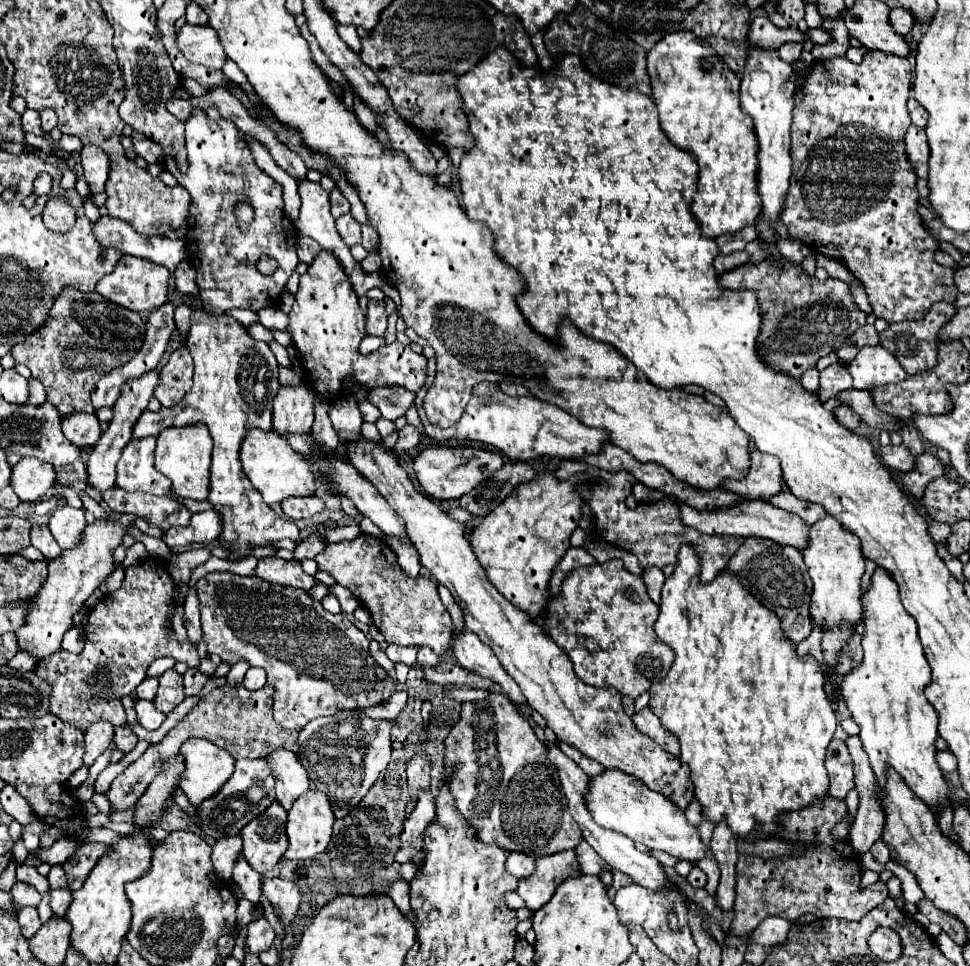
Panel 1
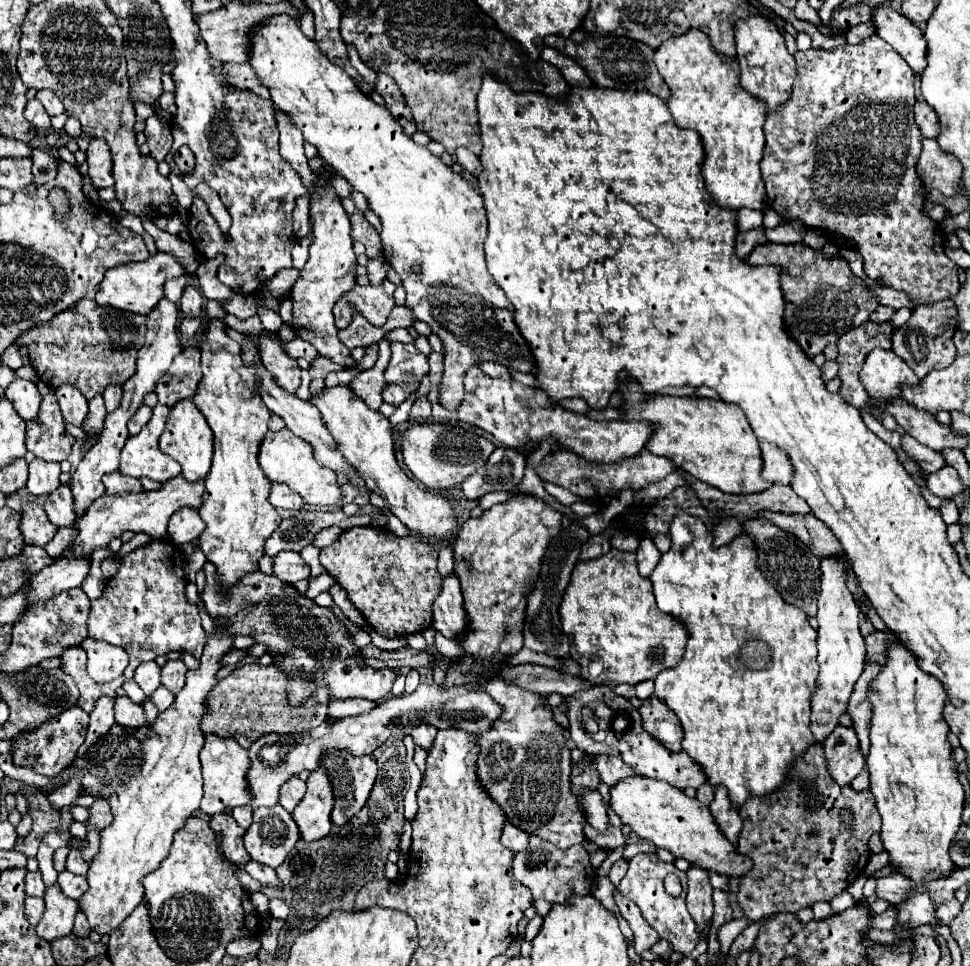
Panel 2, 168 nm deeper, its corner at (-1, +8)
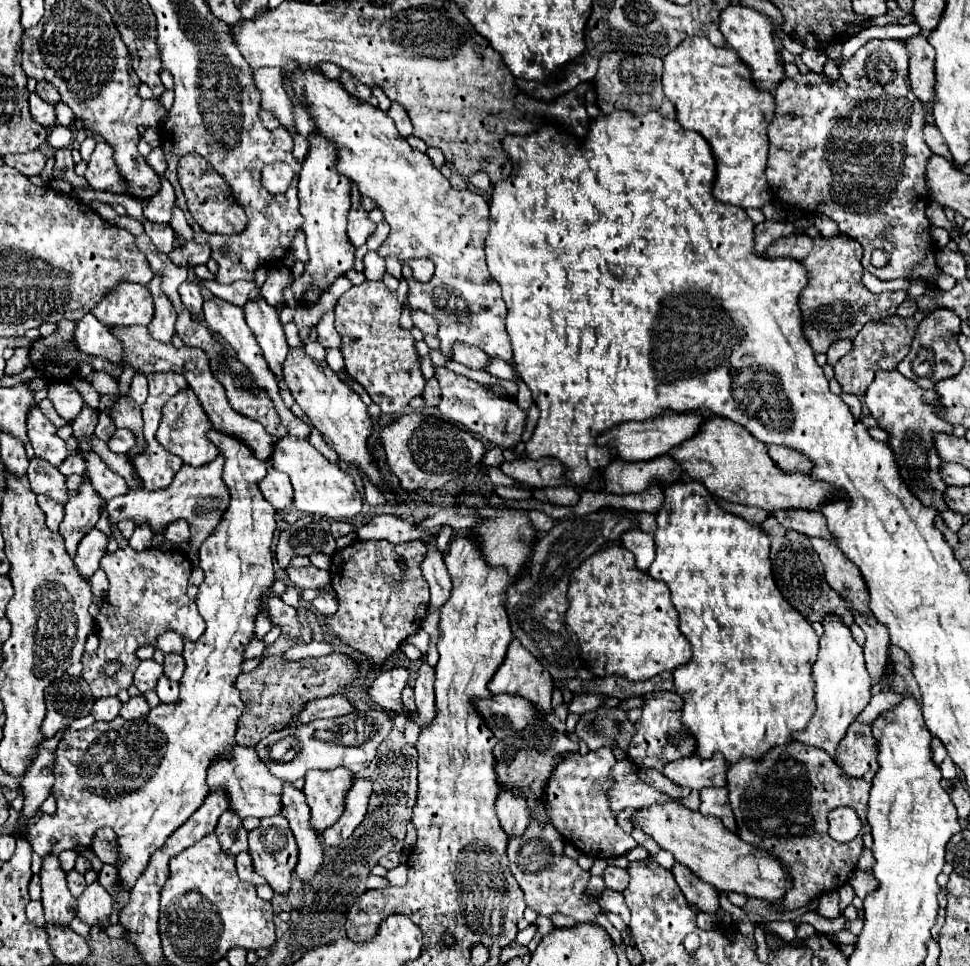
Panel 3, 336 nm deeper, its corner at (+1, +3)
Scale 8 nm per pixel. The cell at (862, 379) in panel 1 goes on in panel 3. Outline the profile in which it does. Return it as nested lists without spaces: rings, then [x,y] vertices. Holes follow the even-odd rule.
[[[876,371],[872,385],[866,391],[864,403],[870,415],[878,421],[878,425],[890,433],[888,445],[896,455],[896,463],[900,467],[900,475],[906,481],[908,489],[922,501],[926,507],[934,507],[936,511],[946,511],[948,505],[942,501],[942,489],[946,489],[944,481],[938,477],[940,457],[934,449],[934,433],[952,433],[952,425],[942,421],[938,413],[934,413],[932,403],[938,401],[936,391],[926,391],[918,387],[914,381],[894,371]]]

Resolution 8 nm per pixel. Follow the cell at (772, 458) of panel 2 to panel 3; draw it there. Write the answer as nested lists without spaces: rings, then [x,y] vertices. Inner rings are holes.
[[[770,445],[768,455],[776,463],[776,467],[786,473],[810,473],[812,469],[812,463],[808,461],[808,457],[802,457],[802,453],[796,453],[786,447]]]

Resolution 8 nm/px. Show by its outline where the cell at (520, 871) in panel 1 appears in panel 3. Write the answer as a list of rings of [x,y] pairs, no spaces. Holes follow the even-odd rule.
[[[500,791],[496,801],[496,813],[500,819],[500,827],[506,831],[508,837],[522,837],[530,821],[526,813],[526,801],[514,797],[514,793],[510,791]]]

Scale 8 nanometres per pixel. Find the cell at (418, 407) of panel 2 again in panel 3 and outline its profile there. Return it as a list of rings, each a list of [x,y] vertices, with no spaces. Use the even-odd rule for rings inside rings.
[[[430,379],[426,383],[426,389],[422,393],[422,399],[424,399],[424,405],[426,407],[436,407],[438,401],[440,401],[440,389],[438,389],[438,381],[436,379]]]

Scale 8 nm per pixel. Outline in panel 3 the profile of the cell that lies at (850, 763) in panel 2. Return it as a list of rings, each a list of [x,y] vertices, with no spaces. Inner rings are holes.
[[[852,723],[838,745],[834,761],[844,771],[846,777],[862,777],[864,773],[878,769],[874,753],[876,749],[872,739],[872,727]]]

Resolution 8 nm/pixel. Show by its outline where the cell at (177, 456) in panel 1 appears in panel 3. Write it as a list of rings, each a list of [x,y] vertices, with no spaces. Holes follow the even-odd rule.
[[[186,389],[186,393],[176,393],[164,405],[162,421],[160,421],[160,427],[156,431],[156,439],[164,449],[178,455],[186,465],[202,467],[218,457],[218,451],[214,449],[212,441],[206,437],[206,429],[210,429],[210,427],[212,427],[210,419],[206,417],[198,397],[194,397],[194,393],[190,389]]]

